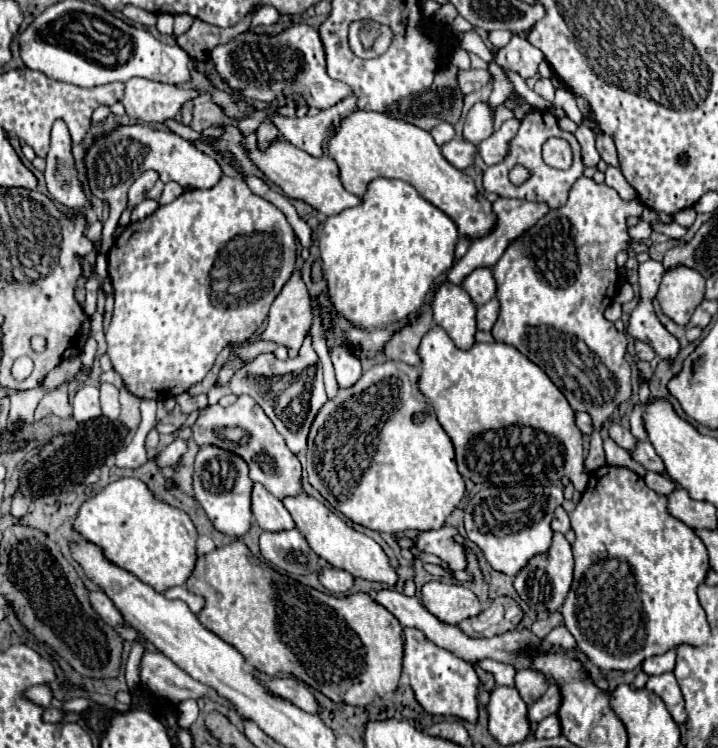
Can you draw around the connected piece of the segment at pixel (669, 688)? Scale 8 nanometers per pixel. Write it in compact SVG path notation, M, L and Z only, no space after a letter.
M664 672L660 676L650 676L650 680L646 682L646 688L652 690L654 694L658 694L664 700L664 704L666 704L666 708L672 714L676 724L682 724L686 720L684 698L682 698L680 686L674 678L674 672Z

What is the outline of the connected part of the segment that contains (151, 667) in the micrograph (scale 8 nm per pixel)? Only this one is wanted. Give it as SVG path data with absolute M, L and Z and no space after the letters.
M146 650L140 660L140 680L146 688L150 688L158 698L170 702L184 702L188 698L210 698L218 704L236 710L224 696L220 696L214 688L192 680L184 670L176 668L172 660L168 660L162 652Z

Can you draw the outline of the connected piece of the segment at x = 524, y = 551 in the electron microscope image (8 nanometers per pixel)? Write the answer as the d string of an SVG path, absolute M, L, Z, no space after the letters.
M504 486L504 488L484 488L464 508L464 528L466 538L476 544L488 564L508 576L516 576L524 564L536 554L544 554L552 544L550 520L554 508L564 500L562 488L558 486Z

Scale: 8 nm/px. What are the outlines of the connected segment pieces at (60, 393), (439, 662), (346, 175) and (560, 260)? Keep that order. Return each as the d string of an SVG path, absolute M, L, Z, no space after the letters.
M52 390L44 396L44 400L38 404L36 418L40 420L48 412L52 412L60 418L70 418L72 416L72 406L68 402L68 390Z
M406 628L404 640L404 672L410 678L410 686L416 694L418 704L432 716L458 716L470 724L476 724L480 678L474 670L474 664L464 662L448 650L438 648L416 628Z
M354 110L334 128L328 140L328 154L340 168L340 182L344 188L358 198L364 196L370 180L380 176L396 178L412 184L428 202L446 212L456 222L460 236L478 238L488 234L496 224L492 206L488 198L476 190L474 180L442 156L430 132L414 124L380 112Z
M582 176L570 188L568 202L550 210L530 230L518 236L492 266L496 298L500 302L500 314L492 328L494 340L518 348L540 366L574 410L592 416L594 426L602 426L618 404L630 398L630 366L624 358L626 336L604 318L604 310L610 306L620 278L614 258L620 250L628 248L626 218L642 214L642 210L640 200L624 202L608 184L596 184L592 178Z

